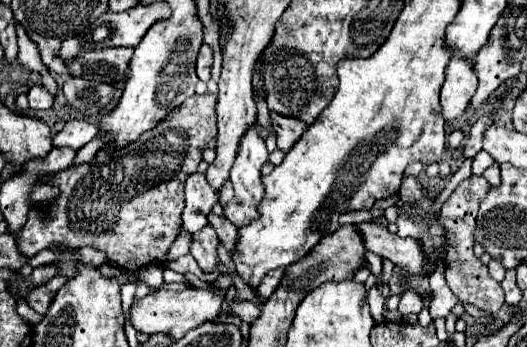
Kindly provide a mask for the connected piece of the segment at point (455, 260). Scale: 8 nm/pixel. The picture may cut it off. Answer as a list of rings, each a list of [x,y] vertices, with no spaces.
[[[468,177],[466,181],[462,181],[454,193],[448,197],[448,201],[442,205],[440,209],[440,223],[446,231],[444,239],[446,239],[446,283],[452,289],[452,293],[464,301],[470,303],[474,307],[478,307],[480,311],[486,311],[490,315],[498,313],[500,307],[504,305],[504,291],[500,287],[498,281],[494,281],[488,275],[488,267],[482,265],[480,259],[474,257],[472,247],[474,247],[474,227],[476,227],[476,213],[478,207],[482,203],[482,199],[486,197],[486,193],[490,191],[490,183],[484,177]]]

